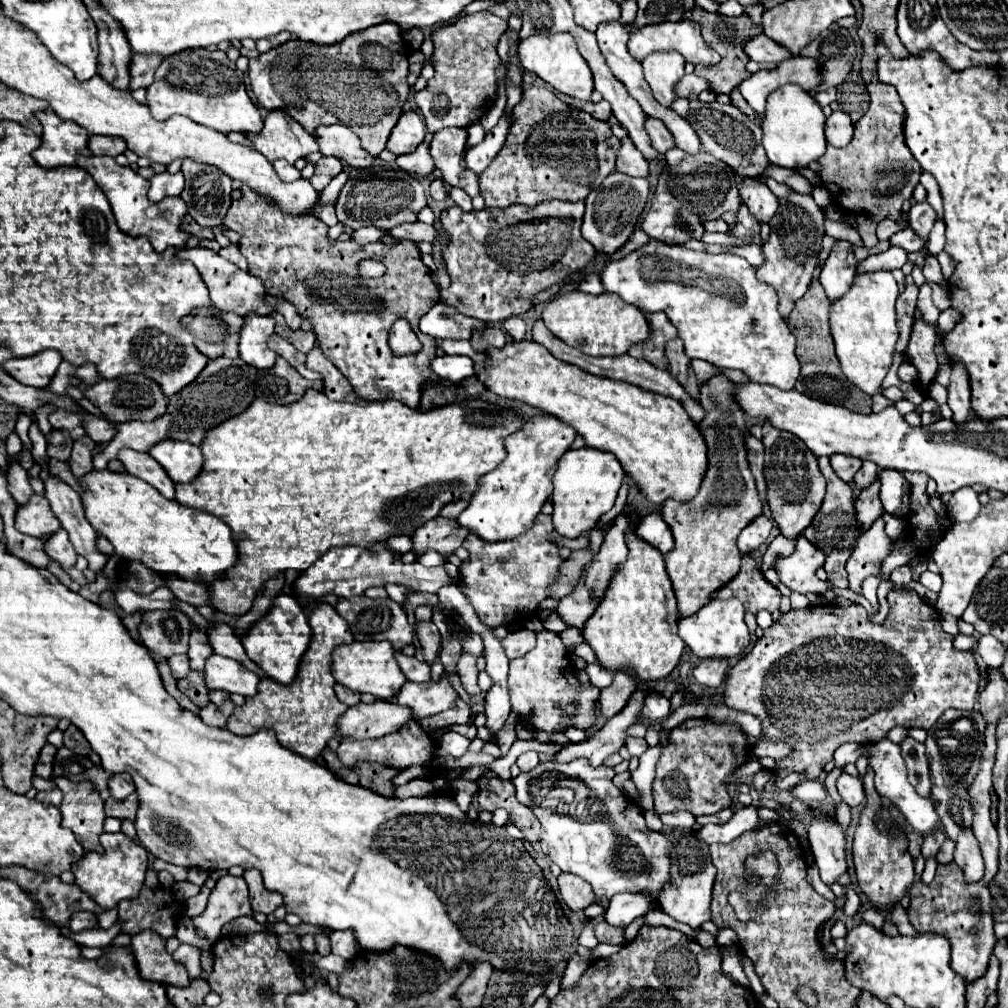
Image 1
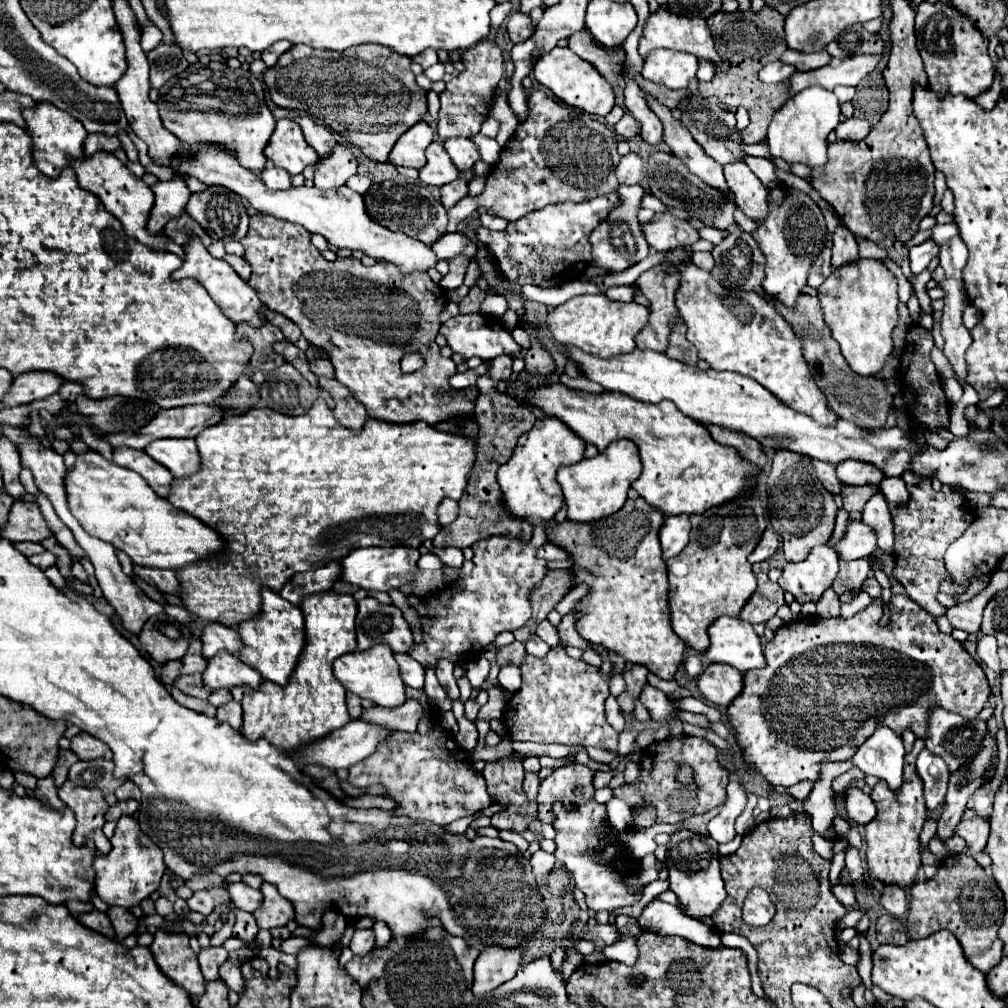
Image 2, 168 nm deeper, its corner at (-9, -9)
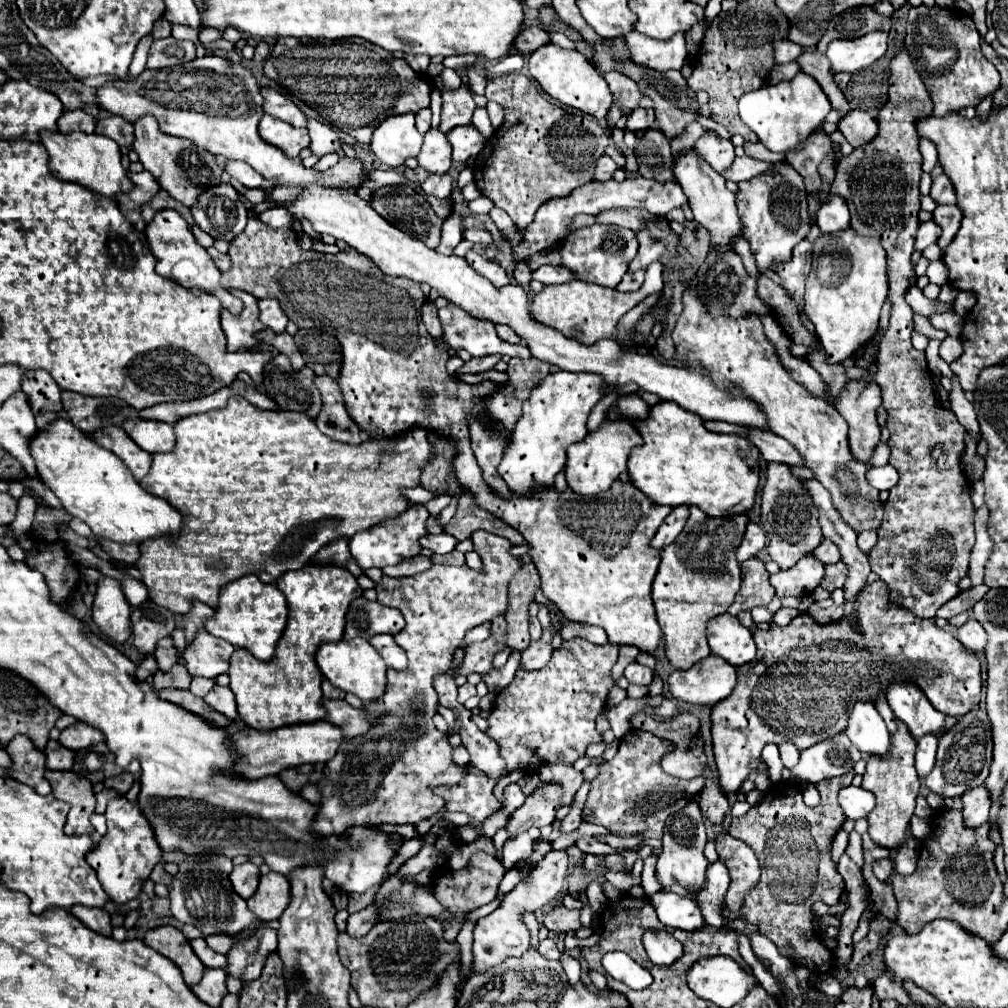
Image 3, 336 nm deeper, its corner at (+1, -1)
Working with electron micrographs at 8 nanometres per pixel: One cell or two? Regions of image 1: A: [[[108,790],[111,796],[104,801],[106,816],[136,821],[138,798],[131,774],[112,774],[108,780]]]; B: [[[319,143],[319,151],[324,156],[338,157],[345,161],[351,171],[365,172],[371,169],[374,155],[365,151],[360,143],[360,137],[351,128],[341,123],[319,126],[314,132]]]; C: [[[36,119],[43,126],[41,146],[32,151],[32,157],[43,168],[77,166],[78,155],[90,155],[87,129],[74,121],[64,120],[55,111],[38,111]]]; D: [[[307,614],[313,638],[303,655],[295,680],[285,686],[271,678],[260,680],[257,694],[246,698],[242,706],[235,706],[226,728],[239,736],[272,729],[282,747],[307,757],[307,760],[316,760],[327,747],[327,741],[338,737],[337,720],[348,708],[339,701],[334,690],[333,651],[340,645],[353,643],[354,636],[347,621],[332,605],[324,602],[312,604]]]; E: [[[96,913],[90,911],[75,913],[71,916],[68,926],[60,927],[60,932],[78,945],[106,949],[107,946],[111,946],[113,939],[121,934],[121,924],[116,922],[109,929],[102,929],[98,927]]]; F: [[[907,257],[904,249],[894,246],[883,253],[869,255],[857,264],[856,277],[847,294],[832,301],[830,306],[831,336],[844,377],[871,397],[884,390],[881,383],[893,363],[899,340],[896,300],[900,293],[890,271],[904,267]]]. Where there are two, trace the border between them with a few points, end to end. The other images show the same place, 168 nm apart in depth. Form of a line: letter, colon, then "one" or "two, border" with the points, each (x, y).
A: two, border (135, 792), (121, 800), (111, 796)
B: one
C: one
D: one
E: two, border (69, 925), (69, 928), (74, 932), (97, 927)
F: two, border (889, 271), (875, 270), (856, 275)

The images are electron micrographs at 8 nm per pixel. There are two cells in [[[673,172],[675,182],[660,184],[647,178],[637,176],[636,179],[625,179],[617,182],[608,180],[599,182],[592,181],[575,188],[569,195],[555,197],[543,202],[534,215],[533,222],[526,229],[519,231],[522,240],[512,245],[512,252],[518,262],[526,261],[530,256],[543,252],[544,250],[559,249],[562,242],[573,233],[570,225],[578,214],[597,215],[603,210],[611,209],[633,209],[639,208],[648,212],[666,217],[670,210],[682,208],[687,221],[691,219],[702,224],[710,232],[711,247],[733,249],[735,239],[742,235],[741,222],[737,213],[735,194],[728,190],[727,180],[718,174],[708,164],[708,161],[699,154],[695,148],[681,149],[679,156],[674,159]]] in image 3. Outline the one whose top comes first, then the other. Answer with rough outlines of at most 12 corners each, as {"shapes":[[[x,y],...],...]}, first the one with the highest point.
{"shapes":[[[693,147],[674,159],[693,219],[711,247],[742,232],[735,194]],[[592,179],[543,202],[512,245],[522,262],[559,249],[580,213],[648,210],[662,218],[682,208],[677,181]]]}

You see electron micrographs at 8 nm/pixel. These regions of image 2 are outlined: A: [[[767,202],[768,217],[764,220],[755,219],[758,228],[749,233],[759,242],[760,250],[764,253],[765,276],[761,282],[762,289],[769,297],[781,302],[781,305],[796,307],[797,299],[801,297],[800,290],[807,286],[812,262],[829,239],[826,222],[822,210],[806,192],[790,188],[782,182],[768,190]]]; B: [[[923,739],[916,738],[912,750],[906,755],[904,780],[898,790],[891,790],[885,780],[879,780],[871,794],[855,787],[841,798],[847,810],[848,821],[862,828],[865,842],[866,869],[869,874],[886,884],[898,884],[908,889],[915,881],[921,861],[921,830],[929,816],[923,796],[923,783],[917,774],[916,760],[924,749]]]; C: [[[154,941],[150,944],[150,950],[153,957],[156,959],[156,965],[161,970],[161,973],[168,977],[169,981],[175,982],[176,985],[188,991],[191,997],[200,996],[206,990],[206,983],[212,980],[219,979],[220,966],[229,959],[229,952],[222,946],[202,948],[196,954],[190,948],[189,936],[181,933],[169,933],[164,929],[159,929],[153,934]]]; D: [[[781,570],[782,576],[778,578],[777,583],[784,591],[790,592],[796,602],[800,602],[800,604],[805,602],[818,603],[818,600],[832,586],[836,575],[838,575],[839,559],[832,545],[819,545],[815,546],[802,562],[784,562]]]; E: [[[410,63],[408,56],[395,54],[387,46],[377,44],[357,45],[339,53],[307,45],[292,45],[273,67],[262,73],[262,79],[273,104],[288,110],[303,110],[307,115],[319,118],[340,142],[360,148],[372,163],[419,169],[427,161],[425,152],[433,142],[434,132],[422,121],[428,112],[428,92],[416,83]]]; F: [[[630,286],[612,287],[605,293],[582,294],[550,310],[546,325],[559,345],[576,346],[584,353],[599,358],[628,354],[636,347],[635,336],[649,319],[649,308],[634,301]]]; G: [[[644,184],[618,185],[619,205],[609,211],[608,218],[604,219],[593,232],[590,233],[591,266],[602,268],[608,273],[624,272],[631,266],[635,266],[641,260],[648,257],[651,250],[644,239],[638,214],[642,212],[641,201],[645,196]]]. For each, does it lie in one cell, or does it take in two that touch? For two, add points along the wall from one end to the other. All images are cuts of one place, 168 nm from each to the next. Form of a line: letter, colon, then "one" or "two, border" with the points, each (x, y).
A: one
B: two, border (869, 794), (876, 812), (873, 818), (861, 827)
C: two, border (197, 954), (196, 957), (201, 973), (207, 981)
D: one
E: two, border (421, 121), (414, 123), (393, 144), (387, 155), (387, 162)
F: two, border (605, 292), (613, 300), (633, 301)
G: one

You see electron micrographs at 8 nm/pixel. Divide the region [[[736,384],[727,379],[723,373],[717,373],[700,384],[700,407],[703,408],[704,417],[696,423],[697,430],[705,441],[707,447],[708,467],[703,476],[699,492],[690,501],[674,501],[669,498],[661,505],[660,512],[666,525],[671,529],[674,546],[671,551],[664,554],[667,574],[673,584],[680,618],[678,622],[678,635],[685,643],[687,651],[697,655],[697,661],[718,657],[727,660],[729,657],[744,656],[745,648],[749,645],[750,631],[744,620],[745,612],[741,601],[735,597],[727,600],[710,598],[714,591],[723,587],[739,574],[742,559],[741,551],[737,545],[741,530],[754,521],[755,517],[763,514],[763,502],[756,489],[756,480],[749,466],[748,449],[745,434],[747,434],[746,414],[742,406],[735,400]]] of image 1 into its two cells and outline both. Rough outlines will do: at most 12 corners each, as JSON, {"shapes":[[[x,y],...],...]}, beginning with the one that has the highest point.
{"shapes":[[[723,373],[700,384],[708,467],[660,512],[680,618],[739,574],[763,514],[746,414]],[[714,599],[679,618],[697,661],[744,656],[743,604]]]}

